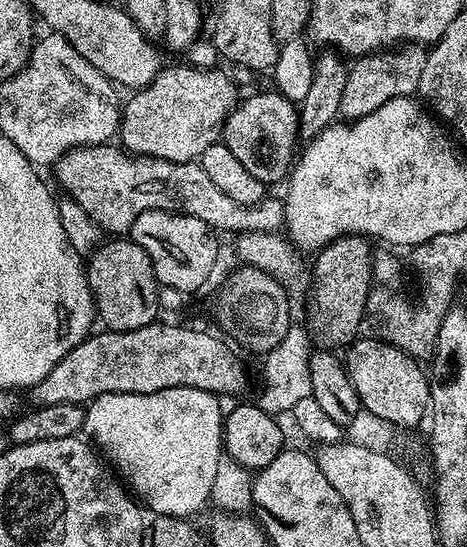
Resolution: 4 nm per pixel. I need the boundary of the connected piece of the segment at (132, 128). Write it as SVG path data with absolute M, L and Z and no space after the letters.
M164 66L148 87L140 87L131 100L121 107L121 122L118 138L130 154L146 155L148 159L164 159L173 163L194 163L209 149L220 142L223 126L231 111L240 102L241 95L235 92L235 83L223 71L202 71L199 67Z

